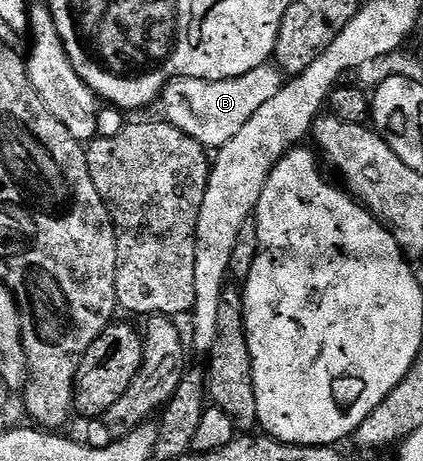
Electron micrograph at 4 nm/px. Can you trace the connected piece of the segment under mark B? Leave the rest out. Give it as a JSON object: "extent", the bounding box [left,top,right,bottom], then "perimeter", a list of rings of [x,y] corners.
{"extent":[158,65,282,149],"perimeter":[[[265,65],[258,69],[250,69],[250,73],[242,73],[242,77],[234,77],[226,81],[206,81],[205,79],[173,79],[171,83],[165,83],[163,90],[158,96],[160,111],[164,122],[188,134],[194,141],[201,144],[205,149],[219,149],[232,140],[234,133],[274,97],[282,86],[282,75],[275,66]]]}

